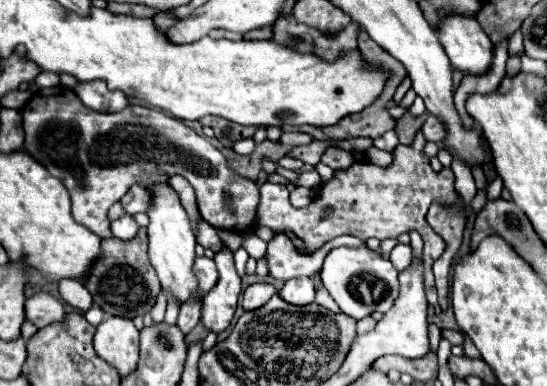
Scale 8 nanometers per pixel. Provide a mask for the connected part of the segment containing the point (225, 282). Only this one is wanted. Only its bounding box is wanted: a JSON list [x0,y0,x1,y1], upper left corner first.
[200,248,240,334]

